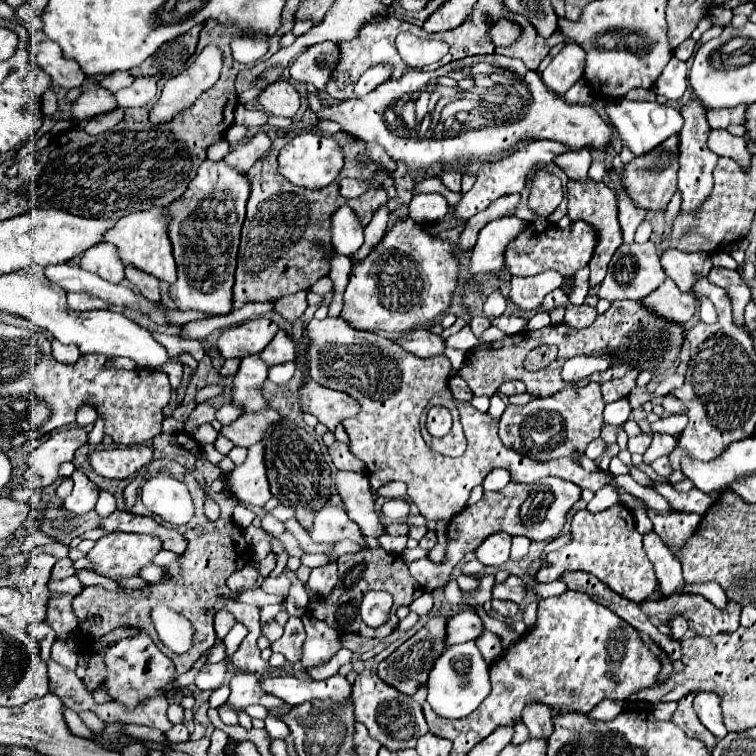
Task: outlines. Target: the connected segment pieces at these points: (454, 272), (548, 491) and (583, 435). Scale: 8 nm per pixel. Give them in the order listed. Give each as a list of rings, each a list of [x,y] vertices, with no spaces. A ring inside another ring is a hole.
[[[412,217],[398,219],[370,255],[354,263],[340,317],[354,329],[406,333],[444,315],[452,303],[460,275],[454,247],[452,241],[430,235]]]
[[[546,477],[546,487],[538,487],[534,485],[534,499],[532,499],[532,485],[528,483],[514,483],[510,481],[504,489],[500,491],[484,491],[484,497],[466,507],[462,513],[458,513],[450,523],[448,523],[448,545],[446,545],[446,557],[440,563],[440,567],[436,567],[428,557],[426,559],[418,559],[412,561],[412,565],[408,565],[410,575],[414,577],[414,581],[418,581],[426,591],[434,591],[438,587],[444,587],[448,583],[448,577],[452,573],[452,569],[456,567],[456,563],[468,553],[480,547],[480,543],[498,531],[504,531],[508,535],[524,535],[532,541],[536,539],[554,539],[560,535],[564,523],[566,523],[566,513],[570,511],[570,507],[580,499],[580,491],[578,485],[570,483],[570,481],[562,481],[558,477]]]
[[[588,383],[584,387],[568,385],[562,391],[546,397],[546,399],[532,399],[526,405],[508,405],[502,419],[500,419],[500,439],[508,449],[514,449],[516,453],[526,453],[526,457],[536,461],[550,461],[558,457],[570,457],[572,461],[580,461],[580,455],[584,455],[586,445],[600,437],[602,429],[602,411],[604,411],[604,399],[600,391],[600,383]],[[532,429],[556,429],[558,441],[546,441],[542,445],[536,445],[532,439]]]

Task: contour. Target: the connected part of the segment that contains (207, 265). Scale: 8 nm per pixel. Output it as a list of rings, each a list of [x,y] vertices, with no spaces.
[[[206,159],[190,183],[188,191],[170,205],[174,215],[168,235],[174,247],[174,259],[178,265],[178,281],[170,285],[170,299],[176,303],[178,309],[194,309],[206,315],[226,315],[234,309],[232,291],[234,291],[234,269],[236,269],[236,255],[240,245],[240,229],[246,215],[246,201],[248,201],[250,185],[244,173],[234,171],[224,161],[210,161]]]

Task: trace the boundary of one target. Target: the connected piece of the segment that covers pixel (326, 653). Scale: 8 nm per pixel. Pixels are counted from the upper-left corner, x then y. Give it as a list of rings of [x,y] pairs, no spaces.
[[[304,615],[304,629],[306,641],[303,644],[302,665],[306,671],[318,665],[324,665],[338,649],[342,649],[344,635],[330,629],[326,623],[314,619],[312,615]]]

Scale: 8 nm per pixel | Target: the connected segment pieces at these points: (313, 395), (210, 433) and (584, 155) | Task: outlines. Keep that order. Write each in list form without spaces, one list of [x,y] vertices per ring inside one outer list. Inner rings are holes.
[[[312,379],[302,385],[300,401],[302,411],[316,415],[318,421],[324,423],[330,431],[338,427],[344,419],[358,415],[358,401],[354,401],[354,397],[342,391],[316,385]]]
[[[202,423],[202,425],[198,425],[198,427],[194,429],[194,433],[192,433],[192,437],[194,437],[200,445],[214,443],[214,441],[216,441],[216,435],[218,435],[218,431],[212,427],[212,423]]]
[[[580,151],[580,153],[564,153],[556,157],[554,161],[570,179],[574,181],[586,181],[588,179],[588,169],[592,163],[590,151]]]

